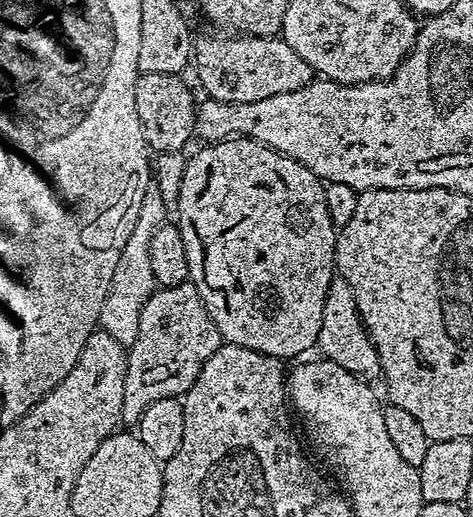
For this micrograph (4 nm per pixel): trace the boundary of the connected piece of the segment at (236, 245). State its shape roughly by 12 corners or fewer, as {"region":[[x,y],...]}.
{"region":[[249,137],[174,209],[227,344],[300,359],[337,276],[325,182]]}

